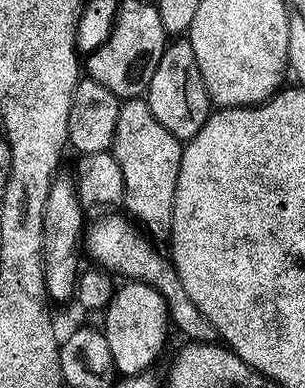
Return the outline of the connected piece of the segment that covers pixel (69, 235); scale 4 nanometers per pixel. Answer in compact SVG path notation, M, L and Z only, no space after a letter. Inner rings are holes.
M56 175L51 183L49 198L45 200L43 215L43 281L48 297L55 300L71 300L75 295L75 283L79 280L81 263L75 251L85 236L84 209L75 193L75 182L70 175Z

